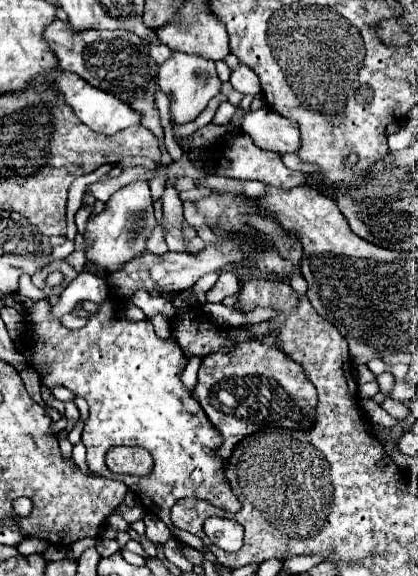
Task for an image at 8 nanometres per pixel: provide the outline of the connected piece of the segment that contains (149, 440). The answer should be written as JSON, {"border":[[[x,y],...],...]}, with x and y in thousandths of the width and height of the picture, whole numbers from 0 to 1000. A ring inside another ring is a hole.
{"border":[[[256,519],[237,530],[232,547],[213,547],[213,557],[199,571],[170,575],[146,564],[141,554],[122,550],[117,543],[122,530],[112,523],[89,523],[84,533],[65,543],[65,575],[60,575],[60,595],[69,599],[74,589],[74,613],[79,627],[112,641],[112,651],[103,655],[103,665],[112,672],[156,668],[179,686],[194,686],[213,700],[213,727],[203,731],[199,745],[199,769],[208,776],[208,811],[213,825],[237,825],[256,832],[285,832],[304,839],[304,845],[337,866],[337,877],[356,884],[366,894],[376,894],[414,925],[423,939],[438,946],[452,946],[471,957],[495,957],[490,946],[476,939],[471,929],[457,929],[447,922],[423,918],[409,901],[404,887],[433,863],[481,863],[517,880],[553,891],[567,891],[577,884],[572,866],[557,859],[548,832],[538,825],[538,804],[519,790],[524,773],[533,769],[533,759],[510,741],[505,731],[495,731],[495,720],[476,696],[462,689],[457,679],[438,672],[433,651],[447,637],[447,620],[438,616],[433,602],[414,595],[409,589],[390,592],[371,582],[366,564],[352,557],[313,561],[299,554],[285,554],[285,526],[275,519]],[[330,773],[347,776],[366,793],[366,818],[356,828],[299,828],[299,825],[270,825],[251,807],[251,786],[275,774]]]}

